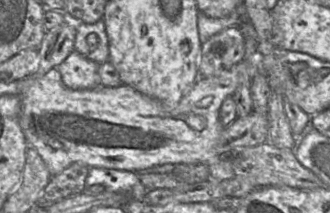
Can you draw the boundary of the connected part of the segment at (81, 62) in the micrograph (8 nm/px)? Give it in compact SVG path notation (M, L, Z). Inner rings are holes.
M73 51L57 66L64 85L72 90L92 90L101 85L99 64Z

